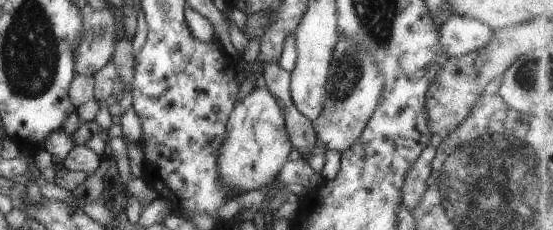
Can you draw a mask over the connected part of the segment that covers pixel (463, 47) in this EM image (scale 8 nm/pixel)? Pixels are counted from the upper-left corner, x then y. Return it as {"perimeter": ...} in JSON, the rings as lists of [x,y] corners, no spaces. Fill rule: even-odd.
{"perimeter":[[[451,16],[440,25],[439,43],[448,56],[462,56],[485,47],[493,28],[469,16]]]}

